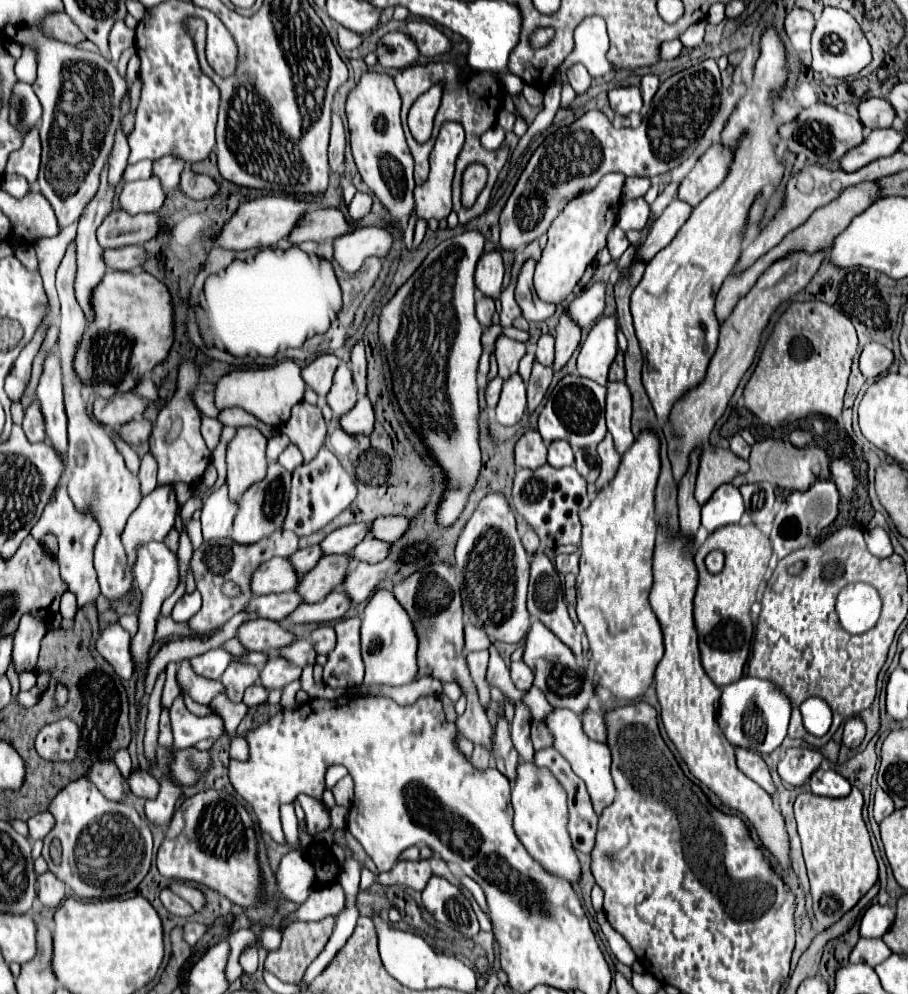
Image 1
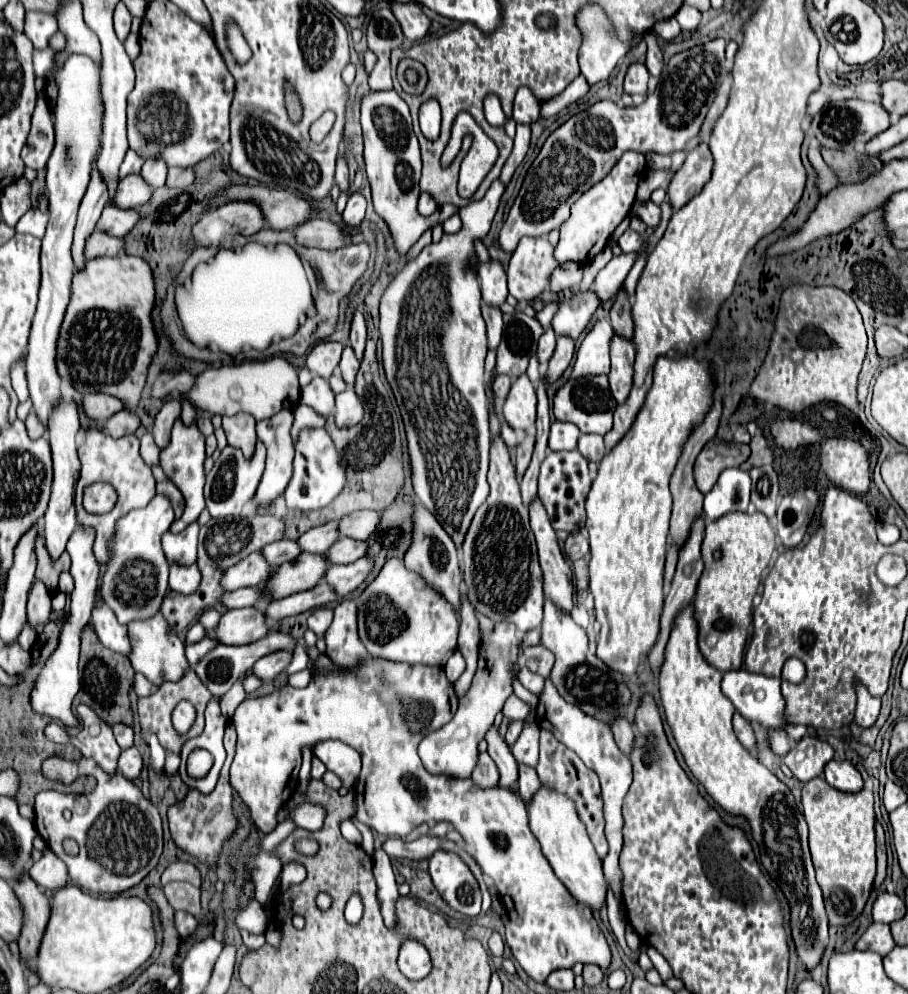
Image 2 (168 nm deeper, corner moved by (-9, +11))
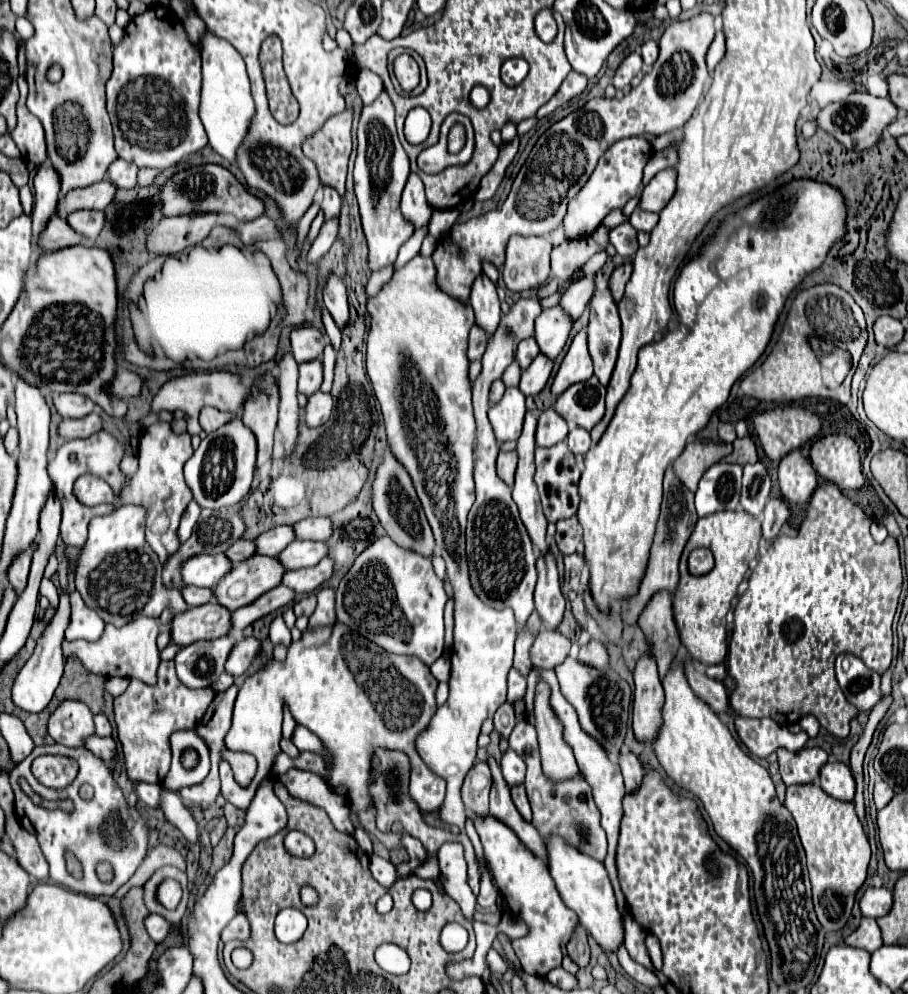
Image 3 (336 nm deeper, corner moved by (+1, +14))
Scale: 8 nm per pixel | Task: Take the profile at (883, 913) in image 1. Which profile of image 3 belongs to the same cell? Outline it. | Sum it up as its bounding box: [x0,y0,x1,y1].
[860,888,892,918]

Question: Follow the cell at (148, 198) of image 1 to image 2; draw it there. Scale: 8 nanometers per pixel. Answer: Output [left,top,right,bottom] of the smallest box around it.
[112,175,152,209]

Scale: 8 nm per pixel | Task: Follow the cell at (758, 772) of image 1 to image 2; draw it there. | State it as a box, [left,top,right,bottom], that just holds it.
[732,711,756,751]

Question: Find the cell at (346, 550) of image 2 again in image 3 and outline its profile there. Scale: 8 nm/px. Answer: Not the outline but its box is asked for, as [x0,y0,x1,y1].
[278,540,328,570]

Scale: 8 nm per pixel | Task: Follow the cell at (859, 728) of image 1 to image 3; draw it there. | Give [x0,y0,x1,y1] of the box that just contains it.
[836,654,880,712]

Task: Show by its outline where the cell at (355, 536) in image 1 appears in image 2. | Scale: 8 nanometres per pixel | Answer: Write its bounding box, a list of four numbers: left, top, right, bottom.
[296,521,338,553]

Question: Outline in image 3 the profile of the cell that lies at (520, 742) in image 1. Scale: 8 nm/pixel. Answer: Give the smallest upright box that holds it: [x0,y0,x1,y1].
[500,748,526,786]

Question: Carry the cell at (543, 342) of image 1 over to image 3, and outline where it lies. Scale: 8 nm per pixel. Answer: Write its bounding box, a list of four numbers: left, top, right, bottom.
[516,338,540,370]

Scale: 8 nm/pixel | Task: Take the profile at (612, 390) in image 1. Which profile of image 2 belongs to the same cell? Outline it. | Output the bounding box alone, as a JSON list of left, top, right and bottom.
[608,333,634,403]

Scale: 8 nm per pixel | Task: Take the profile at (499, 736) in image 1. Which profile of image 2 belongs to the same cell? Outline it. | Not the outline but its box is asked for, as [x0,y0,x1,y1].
[518,765,540,805]

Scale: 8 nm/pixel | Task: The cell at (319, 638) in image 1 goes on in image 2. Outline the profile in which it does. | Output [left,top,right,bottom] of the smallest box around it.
[308,607,332,637]

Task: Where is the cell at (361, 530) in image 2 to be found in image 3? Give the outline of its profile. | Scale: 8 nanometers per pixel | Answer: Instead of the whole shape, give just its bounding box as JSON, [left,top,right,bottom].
[294,516,332,540]

